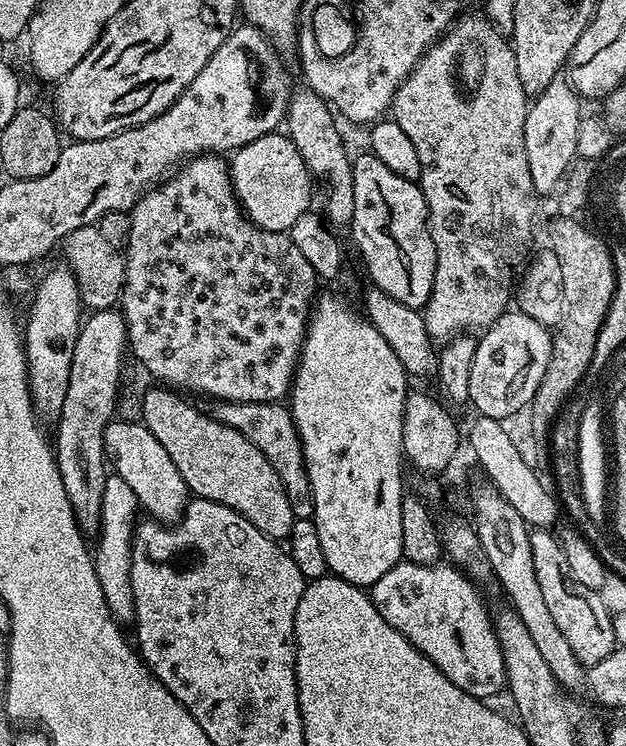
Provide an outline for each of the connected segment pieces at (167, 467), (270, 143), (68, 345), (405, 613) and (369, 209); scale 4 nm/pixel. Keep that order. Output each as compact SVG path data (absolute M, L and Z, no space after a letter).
M121 418L109 421L103 432L105 457L110 458L113 471L133 490L135 498L140 503L141 509L151 518L161 523L173 523L183 515L190 493L185 484L185 479L179 473L177 466L171 461L170 454L162 447L162 442L150 433L142 422L124 422Z
M279 131L268 136L258 138L246 146L236 149L230 156L230 171L232 173L232 189L236 191L244 215L256 223L259 228L267 232L288 232L302 218L302 214L309 211L312 200L314 181L308 173L306 162L302 162L302 154L294 146L294 142L286 134Z
M66 263L59 264L37 282L32 309L28 312L28 325L25 323L22 328L32 409L44 422L55 422L62 414L66 386L70 386L70 362L74 362L74 346L82 323L78 282Z
M401 562L372 584L370 595L378 614L422 655L430 658L458 690L466 690L466 694L487 701L492 698L488 696L505 691L508 678L494 620L490 612L488 616L479 591L473 580L451 563Z
M364 150L360 157L352 160L352 177L354 178L354 218L350 225L352 240L368 267L368 276L373 285L381 288L390 298L398 298L402 306L423 309L424 303L430 298L430 290L434 286L434 270L436 269L436 251L434 238L430 238L428 229L428 207L424 191L415 180L407 180L394 174L372 155Z

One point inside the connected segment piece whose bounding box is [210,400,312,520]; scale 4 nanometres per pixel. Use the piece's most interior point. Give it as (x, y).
(270, 426)

